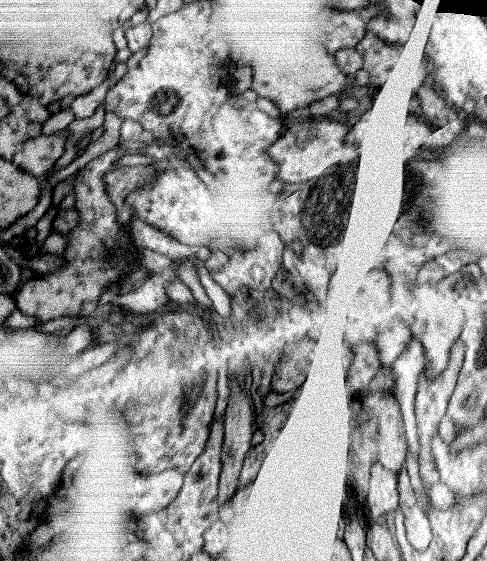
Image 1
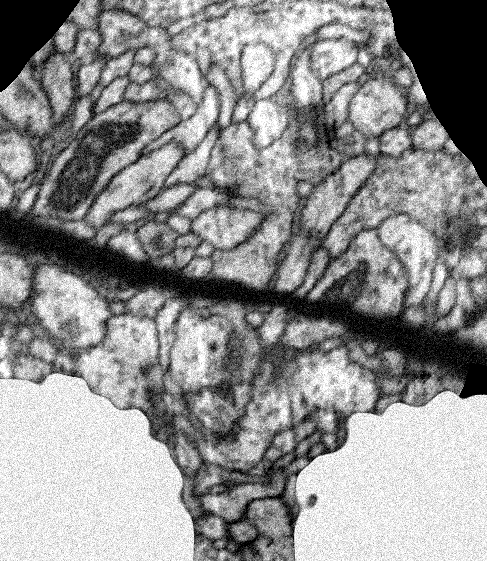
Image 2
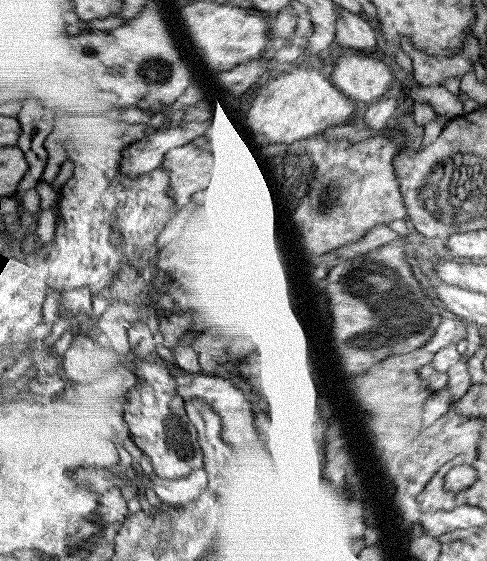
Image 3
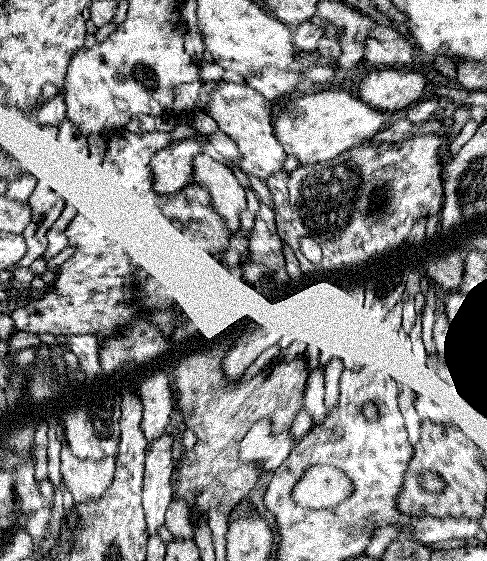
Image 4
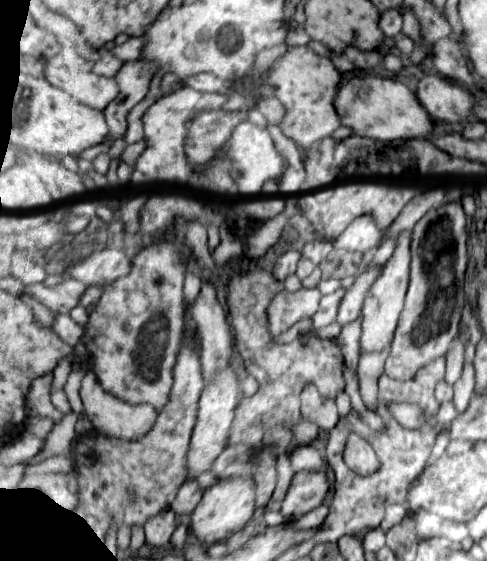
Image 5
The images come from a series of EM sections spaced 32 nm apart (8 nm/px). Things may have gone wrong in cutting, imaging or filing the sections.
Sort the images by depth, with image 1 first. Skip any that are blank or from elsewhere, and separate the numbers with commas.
1, 2, 5, 4, 3

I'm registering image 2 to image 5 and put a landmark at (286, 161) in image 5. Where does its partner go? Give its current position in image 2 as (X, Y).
(172, 322)

